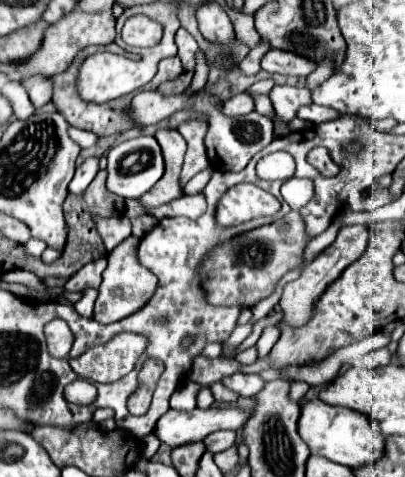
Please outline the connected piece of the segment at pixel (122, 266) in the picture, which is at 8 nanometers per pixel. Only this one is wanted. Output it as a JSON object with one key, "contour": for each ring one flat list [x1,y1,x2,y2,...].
{"contour":[[130,235,126,241,122,241,108,255,108,267,106,267,106,271,102,275,102,285,98,289,100,295,98,295,96,305,94,305,94,319,98,323,106,325,106,323,120,321,120,319,136,313,152,297,152,293,156,289,156,283,152,281,152,273,138,263,138,257,136,257,138,243,140,243,140,239]]}

